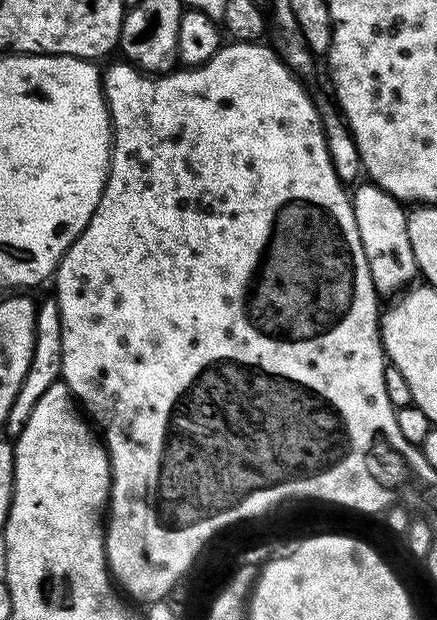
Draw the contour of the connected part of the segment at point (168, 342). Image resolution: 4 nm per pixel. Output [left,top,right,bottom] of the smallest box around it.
[54,42,415,602]

